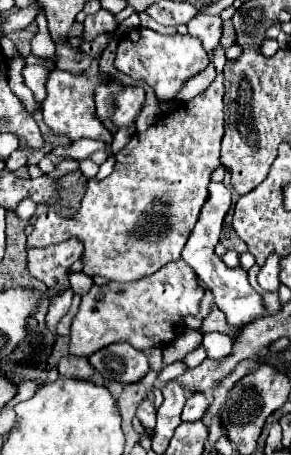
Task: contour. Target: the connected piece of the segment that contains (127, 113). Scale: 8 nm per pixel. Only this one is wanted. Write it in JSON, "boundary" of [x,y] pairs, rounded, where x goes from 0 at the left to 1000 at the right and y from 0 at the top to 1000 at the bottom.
{"boundary":[[[467,185],[426,189],[426,198],[392,215],[399,242],[385,251],[385,268],[405,281],[447,286],[447,295],[467,295],[467,259],[488,242],[495,211],[502,211],[502,198],[488,189],[467,189]]]}

